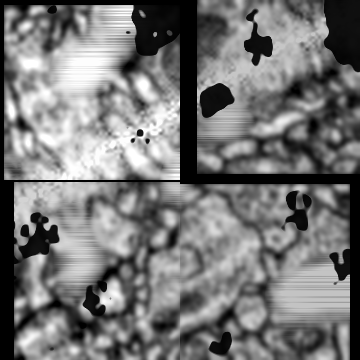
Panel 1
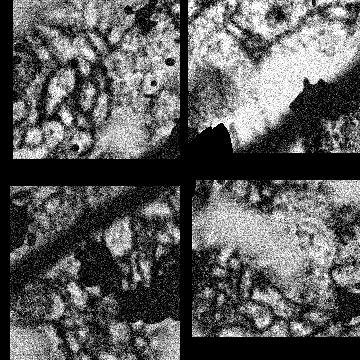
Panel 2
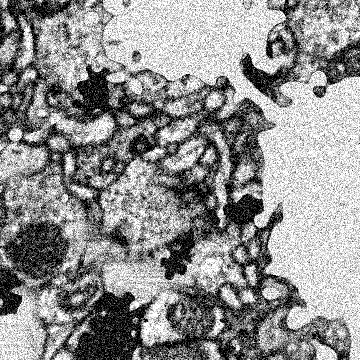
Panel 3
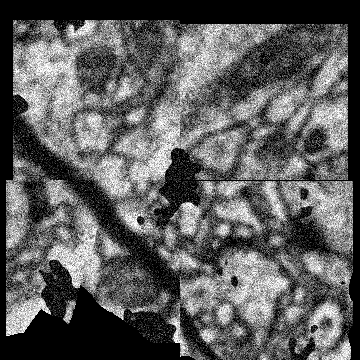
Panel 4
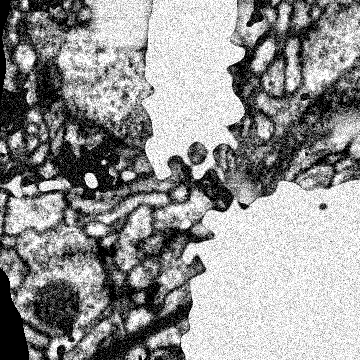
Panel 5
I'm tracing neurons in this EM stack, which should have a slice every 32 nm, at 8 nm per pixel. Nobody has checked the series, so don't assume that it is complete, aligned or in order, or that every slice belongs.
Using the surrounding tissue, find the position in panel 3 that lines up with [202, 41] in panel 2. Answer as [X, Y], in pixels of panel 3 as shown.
[37, 198]

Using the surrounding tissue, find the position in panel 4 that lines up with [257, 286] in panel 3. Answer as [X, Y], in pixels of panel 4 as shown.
[175, 245]

